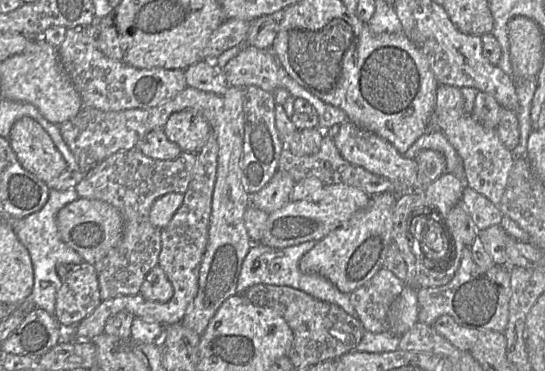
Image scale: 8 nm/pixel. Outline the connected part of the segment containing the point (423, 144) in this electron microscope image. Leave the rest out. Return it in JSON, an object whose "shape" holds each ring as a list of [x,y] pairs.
{"shape":[[[427,130],[410,146],[403,156],[414,159],[424,149],[443,153],[446,158],[446,172],[454,174],[455,169],[459,166],[460,157],[441,131]]]}

